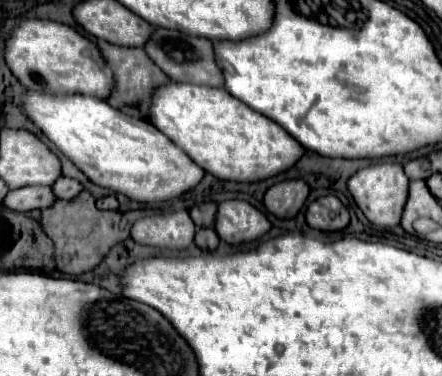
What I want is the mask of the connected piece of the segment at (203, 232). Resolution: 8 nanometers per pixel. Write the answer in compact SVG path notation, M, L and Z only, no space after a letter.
M197 228L195 232L195 244L203 250L215 250L219 244L219 236L213 228Z

